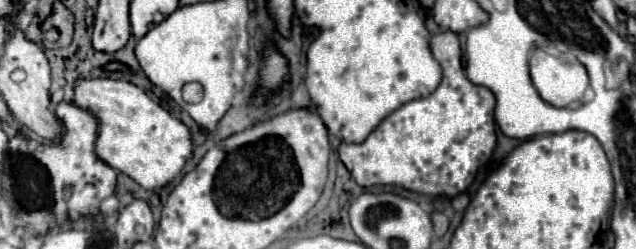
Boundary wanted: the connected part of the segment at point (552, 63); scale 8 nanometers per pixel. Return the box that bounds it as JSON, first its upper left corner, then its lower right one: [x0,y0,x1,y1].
[530,49,588,107]

